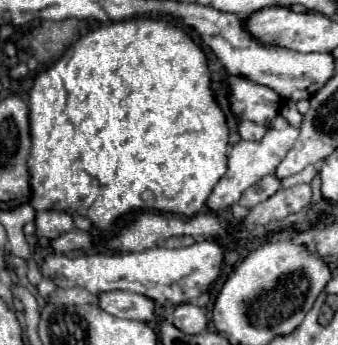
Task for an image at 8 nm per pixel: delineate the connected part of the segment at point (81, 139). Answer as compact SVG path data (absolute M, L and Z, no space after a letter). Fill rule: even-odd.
M126 19L102 25L88 35L80 37L50 69L42 71L34 79L34 87L30 91L30 159L28 159L28 171L30 171L30 187L32 187L32 199L30 205L36 211L44 209L60 209L64 213L76 213L82 217L88 217L94 227L100 231L108 231L114 227L114 223L132 213L140 210L156 210L164 213L176 213L184 217L194 217L202 207L206 205L206 199L214 185L220 181L220 177L226 173L226 151L228 151L228 125L224 119L222 109L214 101L210 93L210 77L208 77L208 63L202 49L178 27L168 25L162 19Z

